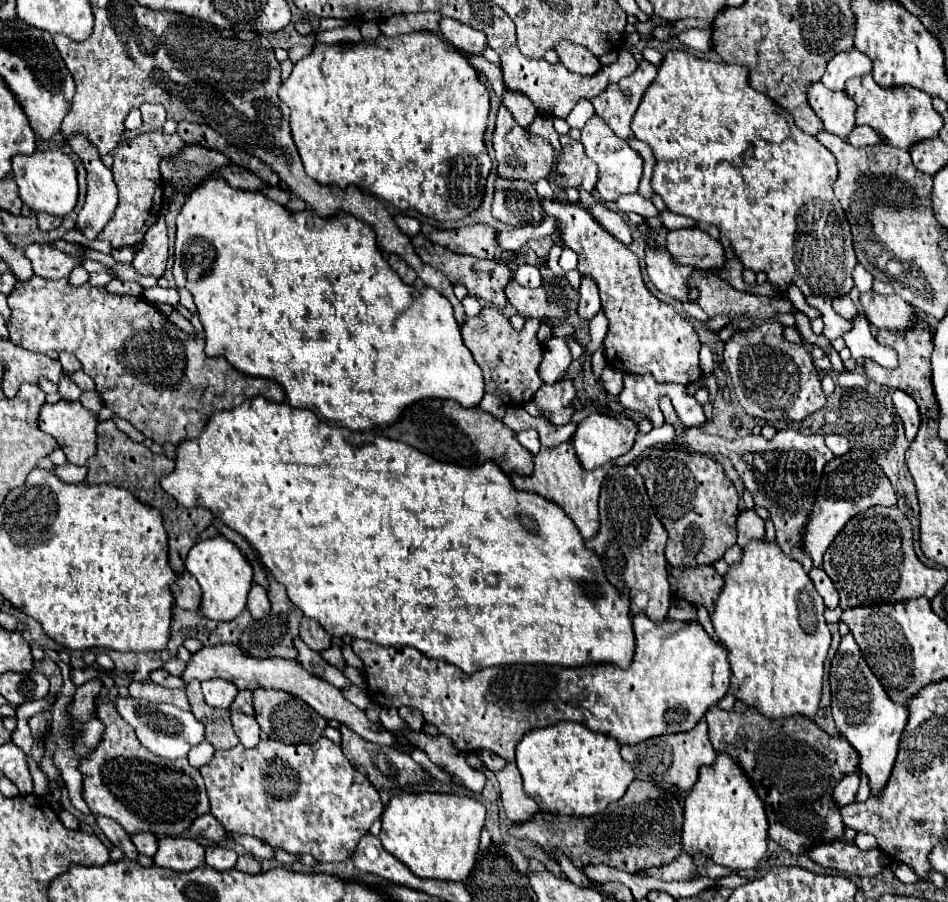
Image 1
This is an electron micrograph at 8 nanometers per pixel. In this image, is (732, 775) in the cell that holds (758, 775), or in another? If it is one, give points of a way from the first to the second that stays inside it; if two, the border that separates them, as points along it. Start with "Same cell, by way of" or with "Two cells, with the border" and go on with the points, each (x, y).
Two cells, with the border (717, 754), (726, 753), (741, 767), (749, 781), (753, 784), (753, 789), (755, 789), (761, 801), (765, 804), (769, 841)

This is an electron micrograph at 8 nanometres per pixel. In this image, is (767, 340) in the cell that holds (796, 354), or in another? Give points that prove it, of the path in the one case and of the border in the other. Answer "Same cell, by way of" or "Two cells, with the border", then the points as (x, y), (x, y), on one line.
Same cell, by way of (782, 346)

